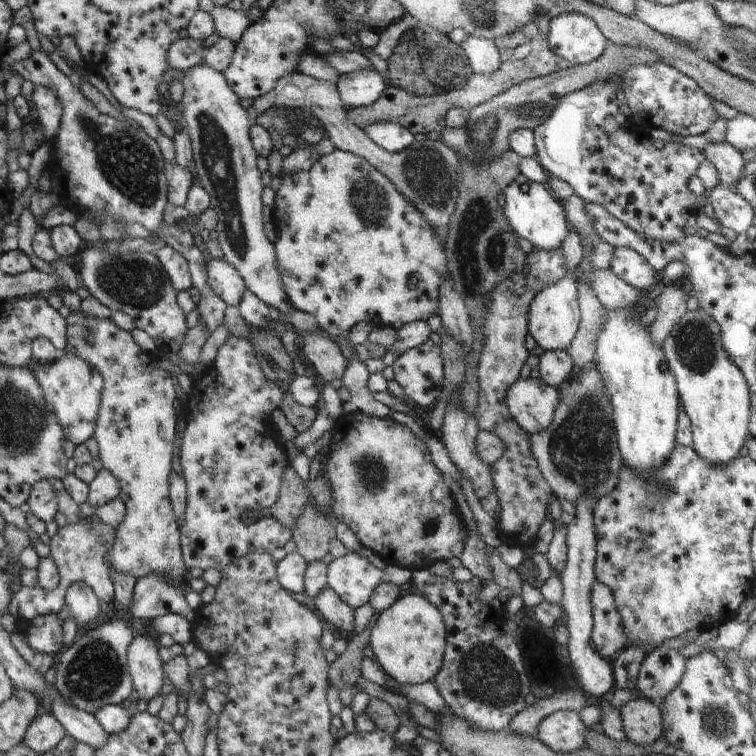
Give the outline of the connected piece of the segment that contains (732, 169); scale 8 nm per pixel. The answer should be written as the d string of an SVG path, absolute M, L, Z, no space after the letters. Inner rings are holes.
M726 141L708 146L702 151L704 156L716 167L721 183L734 189L739 179L745 175L747 161L744 160L741 152Z

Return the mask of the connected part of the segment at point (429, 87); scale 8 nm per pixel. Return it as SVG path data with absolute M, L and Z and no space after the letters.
M423 22L403 33L386 64L388 86L418 96L444 94L462 87L474 73L462 46L454 43L446 33Z

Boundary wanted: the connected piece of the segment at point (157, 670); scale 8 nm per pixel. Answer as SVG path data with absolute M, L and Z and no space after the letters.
M147 634L133 635L132 642L127 648L127 663L128 672L133 684L133 690L139 699L146 699L147 702L156 694L160 694L162 680L164 680L164 670L162 669L163 662L159 657L159 644L157 639Z

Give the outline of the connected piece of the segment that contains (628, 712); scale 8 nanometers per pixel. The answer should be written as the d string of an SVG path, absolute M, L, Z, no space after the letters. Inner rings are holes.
M632 699L621 709L624 734L638 746L652 746L663 735L663 716L653 700Z

